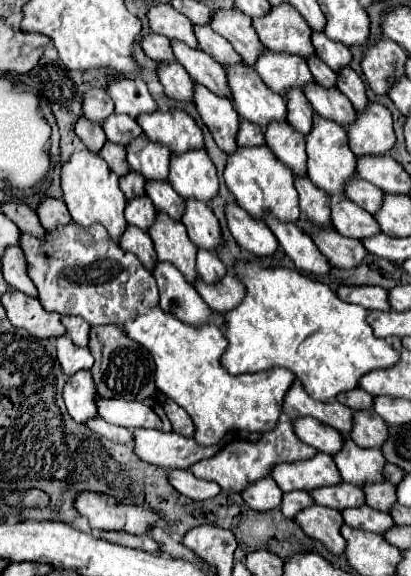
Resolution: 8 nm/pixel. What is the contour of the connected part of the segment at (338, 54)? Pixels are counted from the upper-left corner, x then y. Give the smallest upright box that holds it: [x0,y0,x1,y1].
[312,33,352,73]

